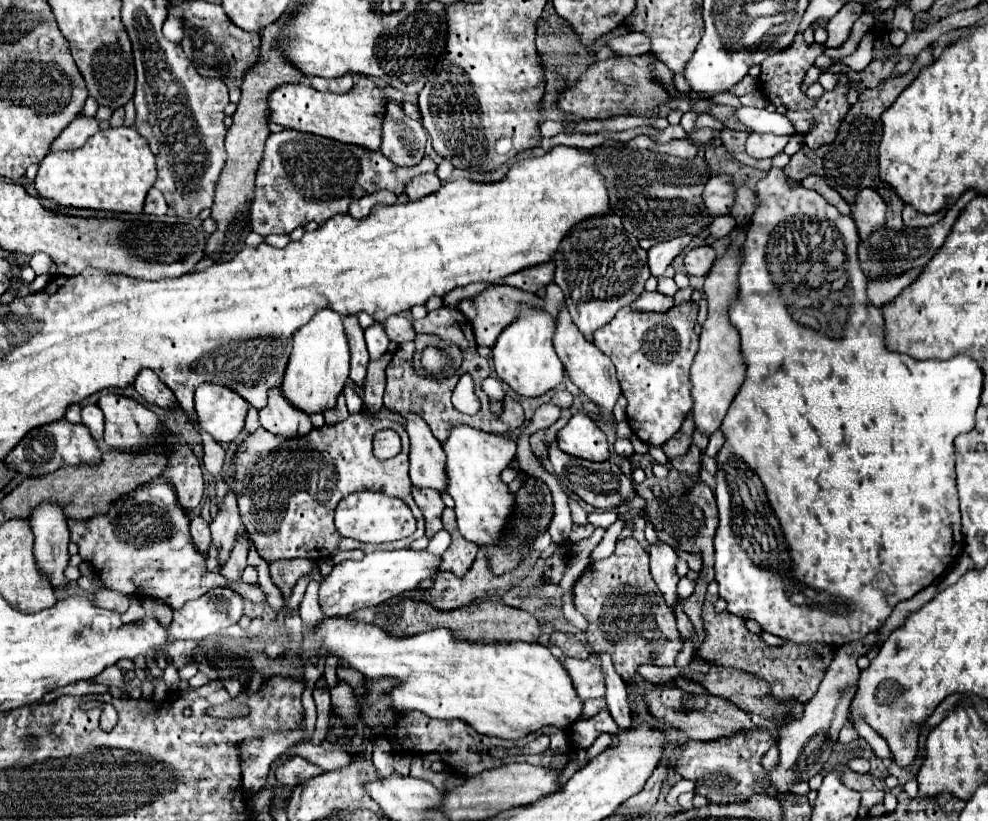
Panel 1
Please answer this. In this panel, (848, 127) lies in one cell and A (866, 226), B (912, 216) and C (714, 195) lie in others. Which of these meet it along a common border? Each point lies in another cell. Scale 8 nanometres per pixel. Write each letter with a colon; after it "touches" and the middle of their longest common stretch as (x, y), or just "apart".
A: touches (881, 199)
B: touches (901, 215)
C: apart

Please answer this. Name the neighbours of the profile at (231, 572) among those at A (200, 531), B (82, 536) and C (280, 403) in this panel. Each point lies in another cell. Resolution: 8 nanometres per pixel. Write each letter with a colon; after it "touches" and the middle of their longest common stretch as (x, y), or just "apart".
A: apart
B: touches (223, 576)
C: apart

